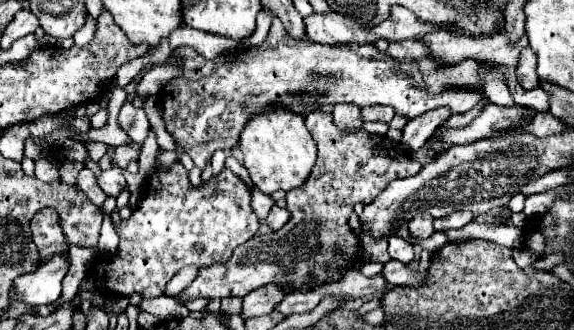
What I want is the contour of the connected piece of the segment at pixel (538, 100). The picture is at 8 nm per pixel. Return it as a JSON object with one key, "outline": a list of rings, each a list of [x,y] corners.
{"outline":[[[500,65],[500,69],[506,73],[509,91],[516,104],[532,107],[533,109],[538,109],[538,111],[548,111],[550,109],[550,95],[544,89],[538,89],[538,87],[532,90],[522,89],[518,81],[516,81],[514,67]]]}

